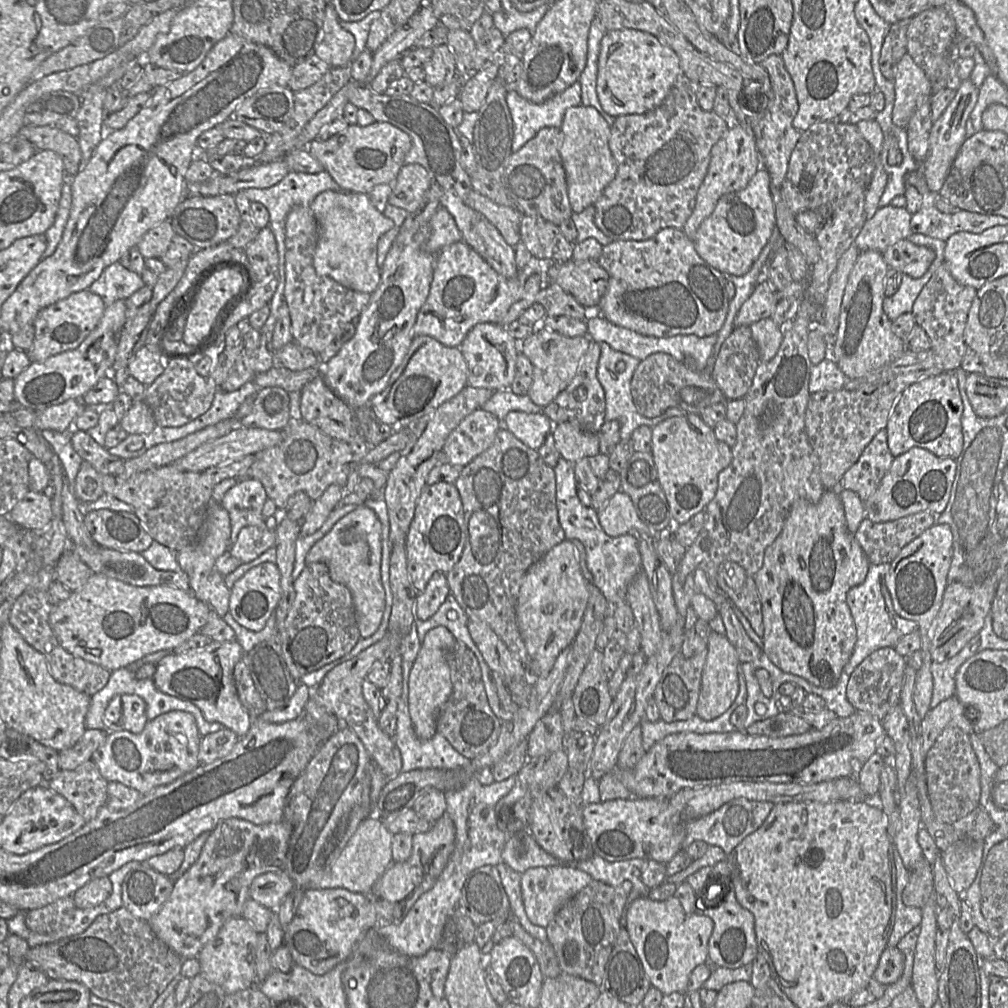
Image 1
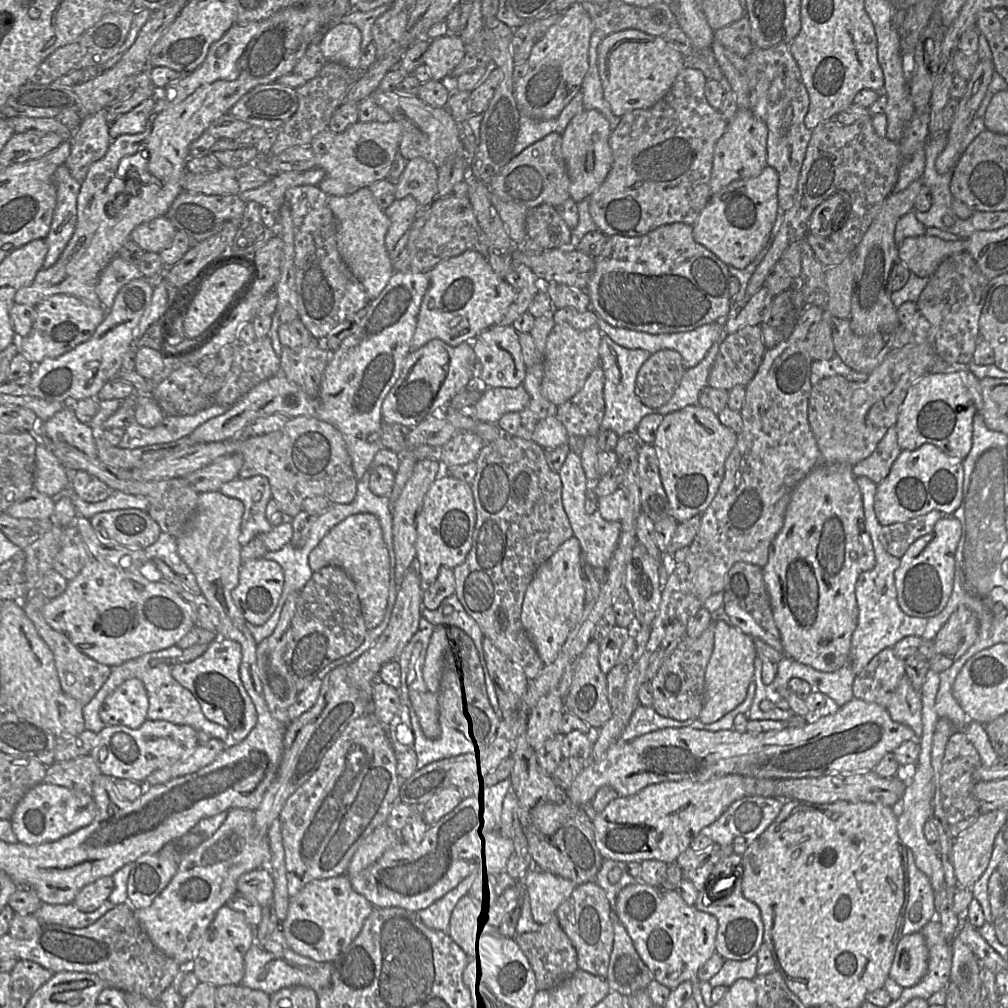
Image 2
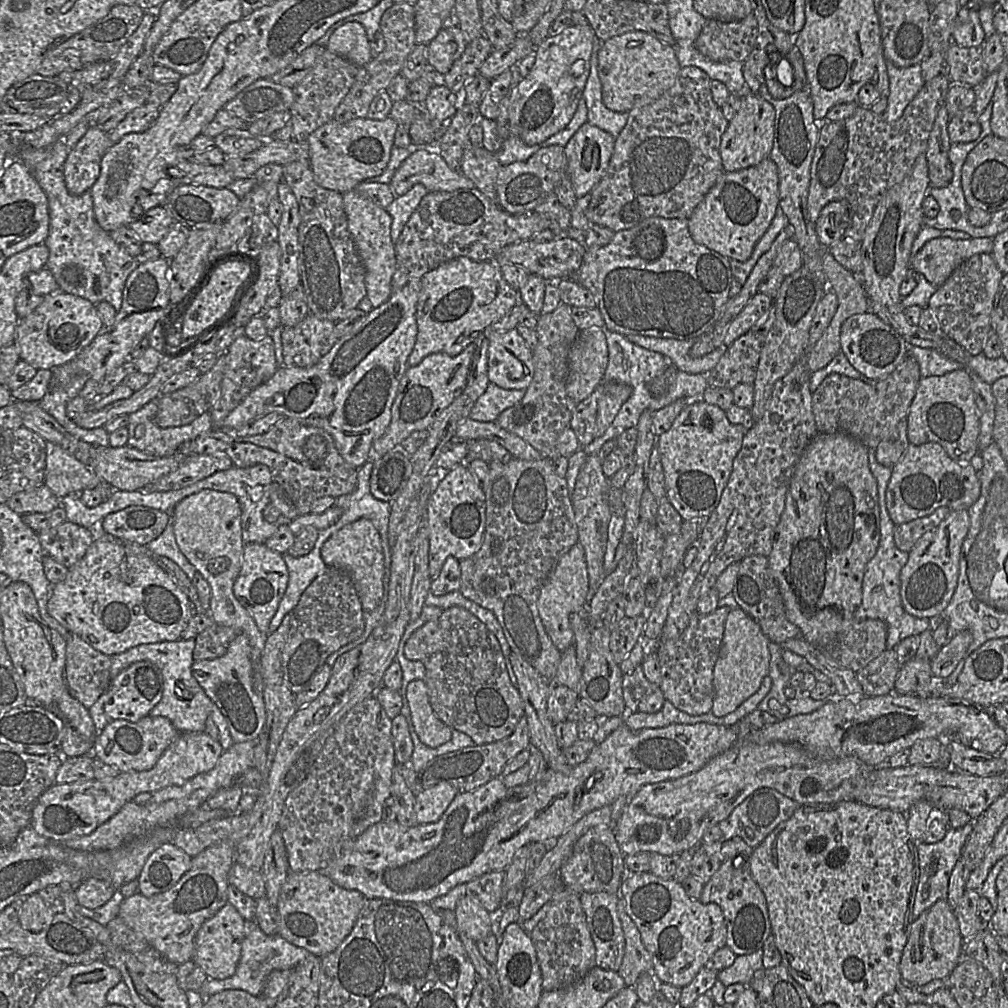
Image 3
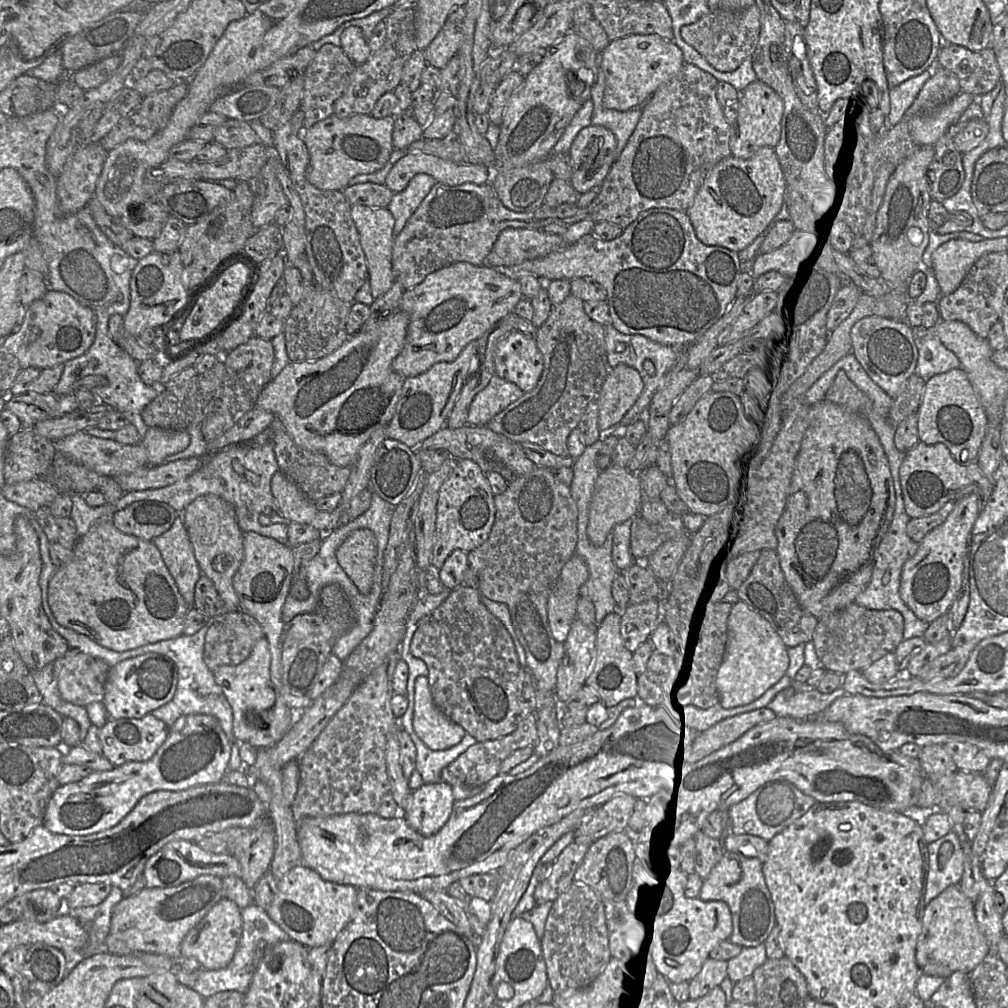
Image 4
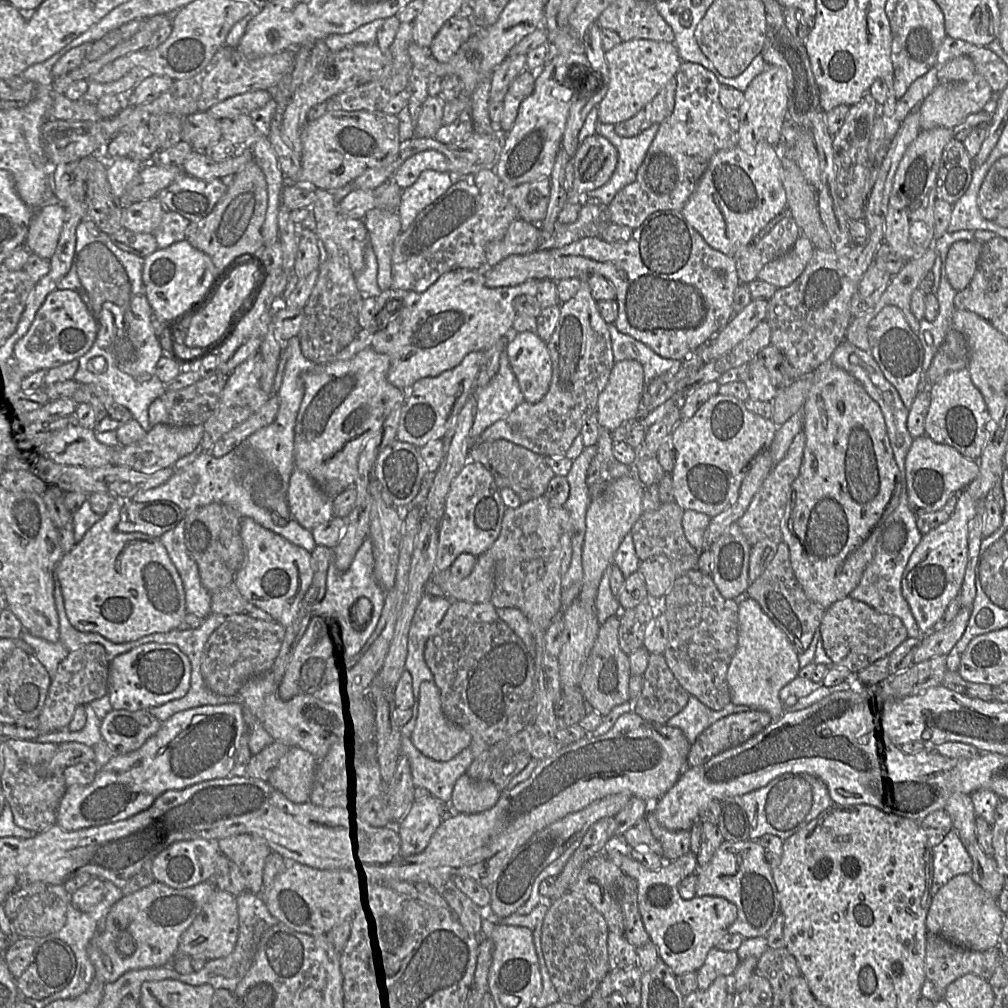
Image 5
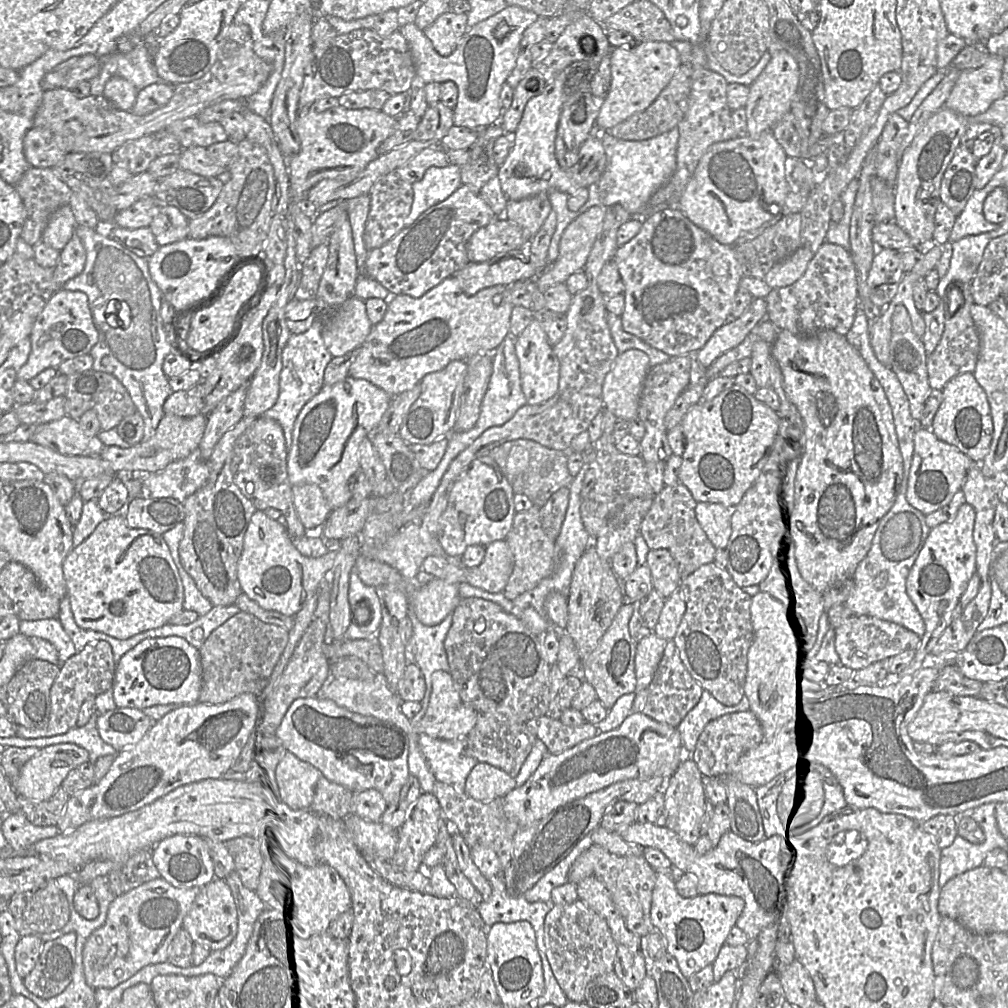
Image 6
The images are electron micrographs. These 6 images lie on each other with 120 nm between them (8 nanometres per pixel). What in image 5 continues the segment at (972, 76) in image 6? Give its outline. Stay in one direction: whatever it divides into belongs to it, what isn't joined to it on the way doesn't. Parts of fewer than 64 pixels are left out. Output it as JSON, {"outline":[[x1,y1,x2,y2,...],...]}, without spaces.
{"outline":[[977,73,969,81,938,84,933,92,919,104,921,129,928,130,942,126,953,130,969,115,984,110,984,106,991,100,992,95,993,90,987,80]]}

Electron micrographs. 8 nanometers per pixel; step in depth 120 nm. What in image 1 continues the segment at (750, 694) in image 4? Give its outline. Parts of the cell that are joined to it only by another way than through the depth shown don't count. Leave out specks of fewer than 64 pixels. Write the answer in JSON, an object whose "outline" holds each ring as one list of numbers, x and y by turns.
{"outline":[[710,631,707,644,707,657,702,671,701,689,695,715,705,721,721,716,734,702,739,692,738,670,740,666,737,653,725,635]]}

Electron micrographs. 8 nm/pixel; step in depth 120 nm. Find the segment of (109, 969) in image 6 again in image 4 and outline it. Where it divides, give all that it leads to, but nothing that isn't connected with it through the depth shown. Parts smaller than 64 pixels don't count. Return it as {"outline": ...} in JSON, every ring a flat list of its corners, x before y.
{"outline":[[201,875,194,880,167,888,143,888,137,894,123,898,114,908,110,934,124,941,132,950,131,954,148,952,177,957,180,945,186,934,195,927,208,911,223,898,222,878,214,875]]}

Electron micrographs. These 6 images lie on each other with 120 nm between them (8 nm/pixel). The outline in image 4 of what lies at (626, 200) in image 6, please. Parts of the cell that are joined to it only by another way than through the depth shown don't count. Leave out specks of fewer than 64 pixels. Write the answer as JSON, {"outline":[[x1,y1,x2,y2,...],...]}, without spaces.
{"outline":[[597,53,595,65,597,78,591,88,590,100,593,102,591,125,603,126,609,129,616,138,615,160,623,151,628,139,633,133,640,117,641,109,632,108,627,111,607,109,602,104,604,93,604,73,601,62,601,53]]}

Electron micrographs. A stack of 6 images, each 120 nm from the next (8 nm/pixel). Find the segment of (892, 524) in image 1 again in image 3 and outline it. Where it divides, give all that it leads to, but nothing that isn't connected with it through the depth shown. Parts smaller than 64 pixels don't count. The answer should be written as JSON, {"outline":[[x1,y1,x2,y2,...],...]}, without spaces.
{"outline":[[942,506,928,516,895,525,893,537,896,547,903,552,909,552,923,534,939,525,949,511,949,508]]}

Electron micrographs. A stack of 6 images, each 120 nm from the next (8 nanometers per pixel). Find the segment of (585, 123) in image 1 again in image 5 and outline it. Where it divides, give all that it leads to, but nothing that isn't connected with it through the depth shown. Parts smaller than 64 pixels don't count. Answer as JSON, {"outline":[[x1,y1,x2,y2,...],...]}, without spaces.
{"outline":[[593,134,586,137,577,147,571,161,574,166,573,184,569,193,569,200,582,198,586,194,596,188,604,185,612,176,618,160,616,148,608,139,599,135]]}

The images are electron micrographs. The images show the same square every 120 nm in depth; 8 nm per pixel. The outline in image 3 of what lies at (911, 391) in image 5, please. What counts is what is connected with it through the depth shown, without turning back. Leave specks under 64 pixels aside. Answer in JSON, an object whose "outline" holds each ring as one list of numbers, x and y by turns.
{"outline":[[866,312,847,318,840,331,841,352,861,374,874,380,889,375,909,354,909,344,877,315]]}

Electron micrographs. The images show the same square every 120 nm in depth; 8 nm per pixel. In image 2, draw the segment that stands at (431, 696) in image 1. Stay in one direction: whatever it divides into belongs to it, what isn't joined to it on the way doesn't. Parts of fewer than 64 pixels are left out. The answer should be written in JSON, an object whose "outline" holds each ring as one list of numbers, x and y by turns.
{"outline":[[436,625,434,627,421,670,427,690,433,694,437,694,439,691,442,675,442,651,445,643,445,626]]}

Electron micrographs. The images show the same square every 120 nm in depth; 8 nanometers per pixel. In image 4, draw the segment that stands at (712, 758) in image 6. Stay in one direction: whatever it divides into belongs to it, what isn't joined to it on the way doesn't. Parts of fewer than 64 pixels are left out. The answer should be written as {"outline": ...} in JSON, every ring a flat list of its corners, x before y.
{"outline":[[763,707,719,721,700,734,694,750,693,762,699,762,712,753,739,739,754,726,777,718,769,708]]}

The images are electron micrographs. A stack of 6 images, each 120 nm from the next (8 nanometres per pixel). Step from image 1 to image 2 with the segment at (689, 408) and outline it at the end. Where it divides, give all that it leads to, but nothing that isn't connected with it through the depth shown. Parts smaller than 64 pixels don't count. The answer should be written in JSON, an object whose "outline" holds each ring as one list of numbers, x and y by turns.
{"outline":[[670,349,657,351,640,367,635,393,645,406,657,409,670,400,684,371,678,352]]}

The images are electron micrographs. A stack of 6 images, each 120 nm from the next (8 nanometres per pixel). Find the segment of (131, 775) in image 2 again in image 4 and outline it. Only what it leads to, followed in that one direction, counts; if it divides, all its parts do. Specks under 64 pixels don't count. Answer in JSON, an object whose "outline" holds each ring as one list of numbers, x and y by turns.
{"outline":[[146,714,140,719,109,719,99,731,102,755,115,767,130,761,147,761,153,757,159,747,165,742,168,737,168,730,169,727,152,714]]}

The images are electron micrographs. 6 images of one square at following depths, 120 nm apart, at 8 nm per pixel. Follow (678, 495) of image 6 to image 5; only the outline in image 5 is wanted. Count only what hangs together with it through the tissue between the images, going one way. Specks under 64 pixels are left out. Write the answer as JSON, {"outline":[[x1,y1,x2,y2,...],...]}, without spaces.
{"outline":[[675,502,661,503,654,511,643,512,631,532,636,554,640,561,654,555,664,555,672,562,677,576,697,568,701,552,687,540,682,526,684,510]]}

